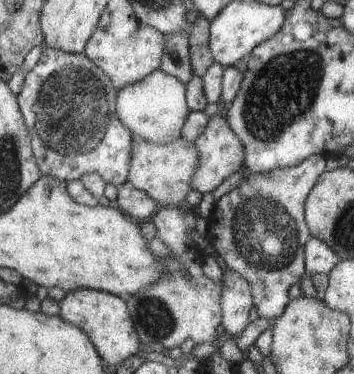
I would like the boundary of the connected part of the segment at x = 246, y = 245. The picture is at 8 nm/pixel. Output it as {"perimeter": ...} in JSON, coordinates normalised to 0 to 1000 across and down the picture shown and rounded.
{"perimeter":[[[907,412],[876,414],[822,447],[788,449],[760,463],[706,463],[681,481],[669,503],[607,537],[599,567],[582,583],[590,652],[644,719],[669,727],[703,754],[726,842],[751,856],[768,858],[794,845],[816,807],[808,781],[814,765],[842,757],[847,733],[859,727],[864,647],[890,631],[864,599],[856,545],[881,513],[895,476],[915,460],[918,428],[921,420]]]}

